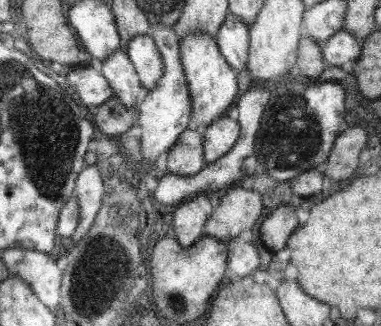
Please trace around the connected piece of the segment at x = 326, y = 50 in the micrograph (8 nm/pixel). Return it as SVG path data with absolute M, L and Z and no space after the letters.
M339 29L321 45L321 55L326 65L341 66L356 60L360 55L361 39L355 39L345 29Z

